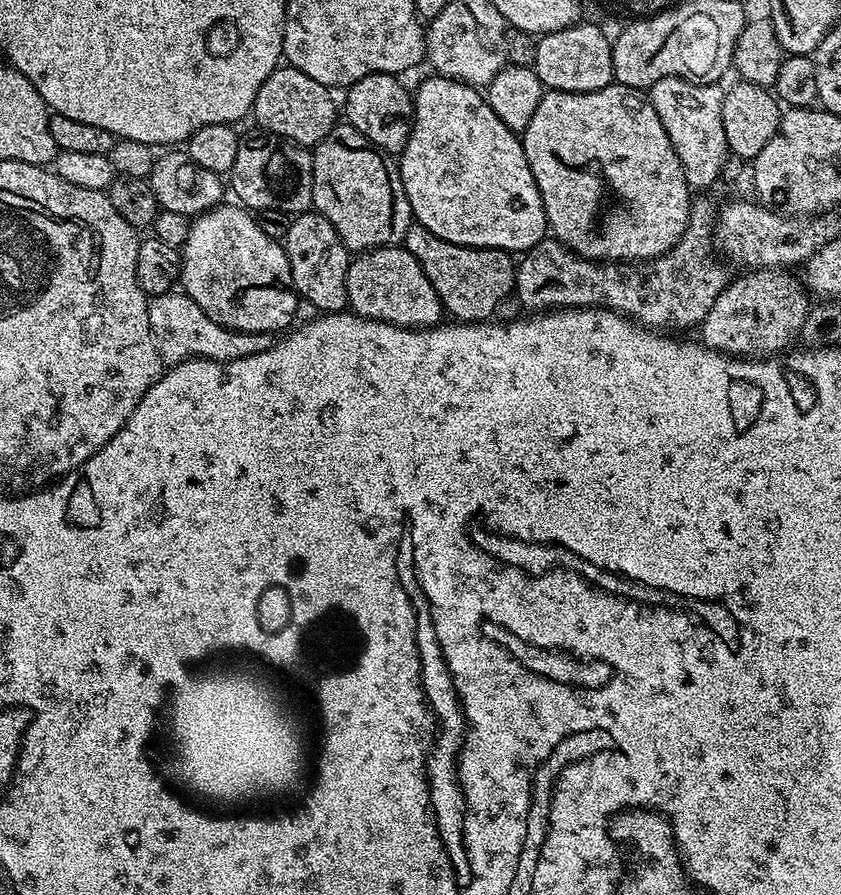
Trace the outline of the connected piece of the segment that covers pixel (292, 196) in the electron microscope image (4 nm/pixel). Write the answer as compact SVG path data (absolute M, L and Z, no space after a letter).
M257 130L240 137L238 155L230 173L230 192L243 207L261 212L282 210L299 214L312 208L314 166L312 153L305 145L292 144L271 132Z

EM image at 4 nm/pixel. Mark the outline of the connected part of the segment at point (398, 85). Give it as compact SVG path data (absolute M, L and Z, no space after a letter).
M375 72L374 74L366 74L362 79L356 80L348 85L344 104L342 100L342 112L346 115L347 123L353 124L366 138L370 138L370 142L376 147L384 149L388 154L399 154L406 146L408 135L412 129L412 101L413 93L404 89L404 84L399 75L391 72Z

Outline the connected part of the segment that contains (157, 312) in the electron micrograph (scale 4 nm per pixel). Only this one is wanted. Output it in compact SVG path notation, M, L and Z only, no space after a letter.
M171 290L151 297L151 315L155 334L159 336L160 348L163 348L173 364L180 364L189 358L237 360L258 354L272 347L274 343L273 333L270 332L234 332L216 324L180 290Z

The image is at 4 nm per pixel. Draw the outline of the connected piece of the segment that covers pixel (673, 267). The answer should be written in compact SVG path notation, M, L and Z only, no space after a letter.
M697 199L692 206L686 230L682 238L668 252L643 261L642 266L636 262L601 262L587 260L573 252L567 244L555 238L538 241L519 257L516 265L515 299L520 299L528 310L555 310L558 308L609 308L611 312L622 312L631 316L638 324L653 330L676 330L672 328L692 328L704 323L710 306L722 294L730 282L722 269L716 265L717 253L714 251L714 208L706 201Z

